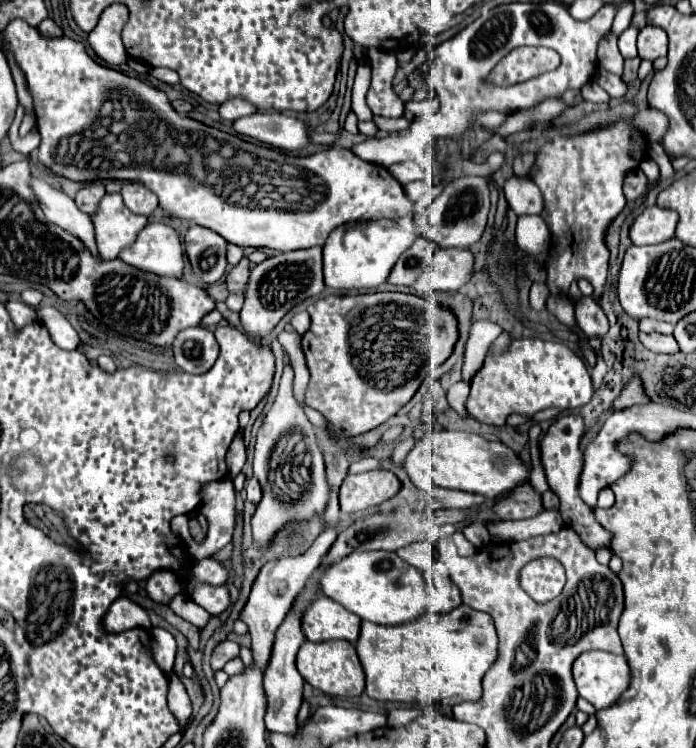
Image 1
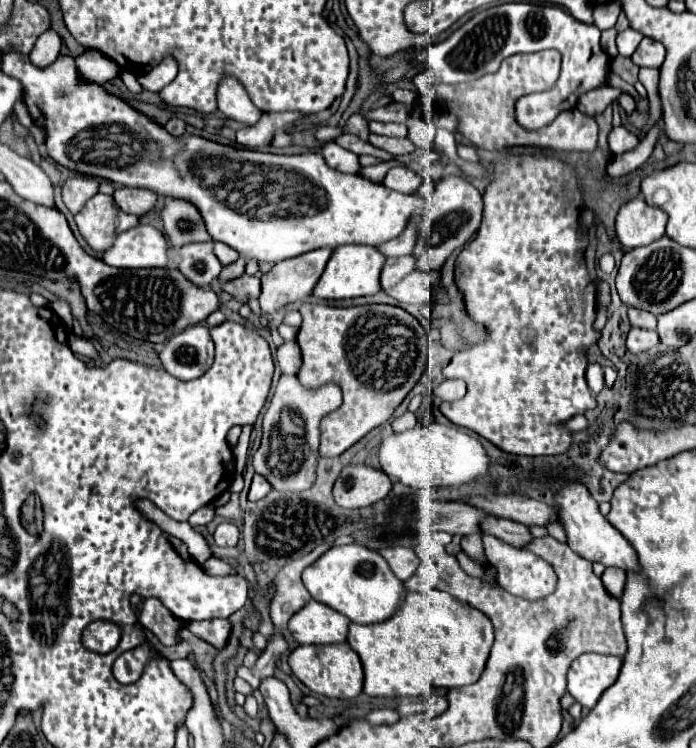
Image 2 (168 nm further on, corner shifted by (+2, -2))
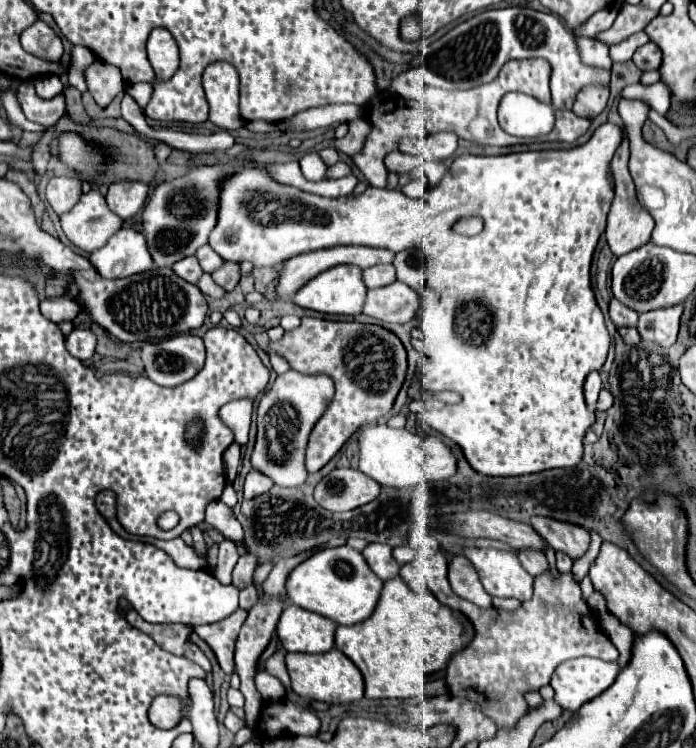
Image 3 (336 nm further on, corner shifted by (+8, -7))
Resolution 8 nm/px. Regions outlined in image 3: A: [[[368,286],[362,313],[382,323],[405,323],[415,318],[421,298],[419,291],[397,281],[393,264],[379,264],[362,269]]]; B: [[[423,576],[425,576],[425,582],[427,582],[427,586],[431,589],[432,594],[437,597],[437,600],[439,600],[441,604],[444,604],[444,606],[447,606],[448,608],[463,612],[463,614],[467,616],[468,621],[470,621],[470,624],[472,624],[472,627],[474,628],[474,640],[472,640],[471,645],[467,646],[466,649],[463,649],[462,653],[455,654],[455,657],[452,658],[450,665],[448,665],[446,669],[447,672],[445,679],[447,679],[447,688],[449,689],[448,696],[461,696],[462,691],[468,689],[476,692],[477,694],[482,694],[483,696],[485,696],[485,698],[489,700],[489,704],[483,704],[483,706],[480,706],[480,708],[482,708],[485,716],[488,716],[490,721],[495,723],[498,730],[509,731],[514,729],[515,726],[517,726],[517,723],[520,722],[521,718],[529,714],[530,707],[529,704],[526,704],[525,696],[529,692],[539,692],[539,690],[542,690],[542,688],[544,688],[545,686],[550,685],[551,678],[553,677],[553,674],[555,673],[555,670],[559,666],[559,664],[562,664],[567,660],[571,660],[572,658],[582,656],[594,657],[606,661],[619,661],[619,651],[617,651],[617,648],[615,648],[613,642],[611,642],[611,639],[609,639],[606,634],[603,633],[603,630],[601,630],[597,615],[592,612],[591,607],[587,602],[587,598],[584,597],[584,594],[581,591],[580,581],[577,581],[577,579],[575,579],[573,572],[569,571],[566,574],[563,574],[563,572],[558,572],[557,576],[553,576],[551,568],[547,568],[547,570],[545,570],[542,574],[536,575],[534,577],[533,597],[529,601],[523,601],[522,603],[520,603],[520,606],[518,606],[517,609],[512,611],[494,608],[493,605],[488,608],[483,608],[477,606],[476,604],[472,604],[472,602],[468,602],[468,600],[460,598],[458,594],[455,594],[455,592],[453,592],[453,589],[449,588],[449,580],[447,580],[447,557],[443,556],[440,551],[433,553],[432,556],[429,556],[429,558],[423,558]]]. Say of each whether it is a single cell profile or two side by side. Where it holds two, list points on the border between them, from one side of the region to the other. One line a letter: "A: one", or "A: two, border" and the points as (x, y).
A: two, border (396, 281), (382, 286), (368, 289)
B: one

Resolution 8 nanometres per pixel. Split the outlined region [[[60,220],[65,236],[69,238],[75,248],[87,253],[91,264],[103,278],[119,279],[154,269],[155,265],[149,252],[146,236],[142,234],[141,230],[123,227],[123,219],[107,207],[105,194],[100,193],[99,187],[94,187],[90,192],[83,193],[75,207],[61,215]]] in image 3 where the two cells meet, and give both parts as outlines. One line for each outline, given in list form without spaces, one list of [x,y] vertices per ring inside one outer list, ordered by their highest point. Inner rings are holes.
[[[99,187],[83,193],[71,211],[61,215],[61,228],[74,247],[89,255],[107,244],[123,227],[123,219],[107,207]]]
[[[122,227],[109,238],[103,248],[88,255],[99,275],[119,279],[154,269],[146,236],[141,230]]]

